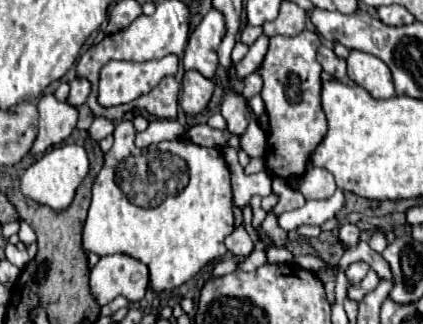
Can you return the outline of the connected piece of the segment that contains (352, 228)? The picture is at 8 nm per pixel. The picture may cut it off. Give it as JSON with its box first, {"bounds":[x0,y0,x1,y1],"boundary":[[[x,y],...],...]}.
{"bounds":[339,223,361,247],"boundary":[[[347,223],[347,225],[343,225],[343,227],[339,229],[339,239],[345,241],[349,247],[355,247],[357,241],[359,241],[359,233],[361,233],[361,231],[357,229],[357,225]]]}

